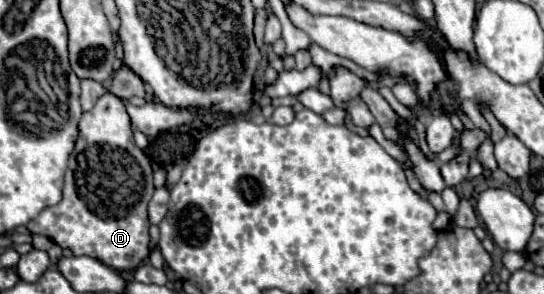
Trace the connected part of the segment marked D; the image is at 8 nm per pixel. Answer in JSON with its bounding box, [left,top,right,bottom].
[28,92,154,270]

